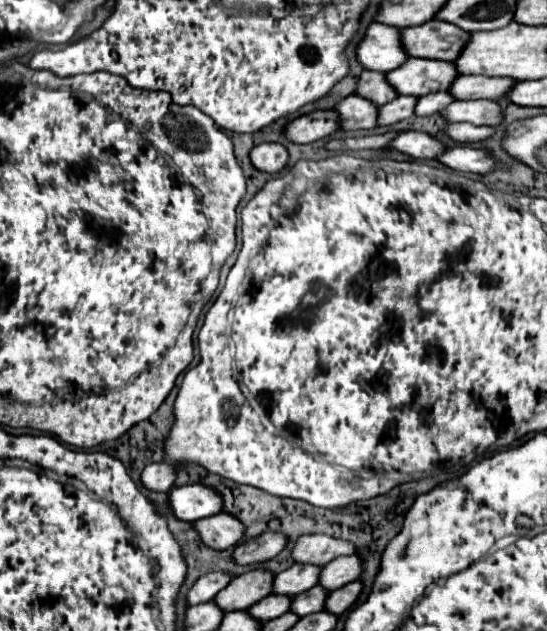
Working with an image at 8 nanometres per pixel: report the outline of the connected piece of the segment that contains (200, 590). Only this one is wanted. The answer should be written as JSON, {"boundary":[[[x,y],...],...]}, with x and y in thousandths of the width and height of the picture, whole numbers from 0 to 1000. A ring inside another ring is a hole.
{"boundary":[[[384,906],[384,910],[366,913],[355,922],[355,929],[344,935],[340,957],[355,960],[355,957],[369,957],[369,954],[388,951],[420,919],[424,919],[424,913],[410,910],[410,906]]]}

